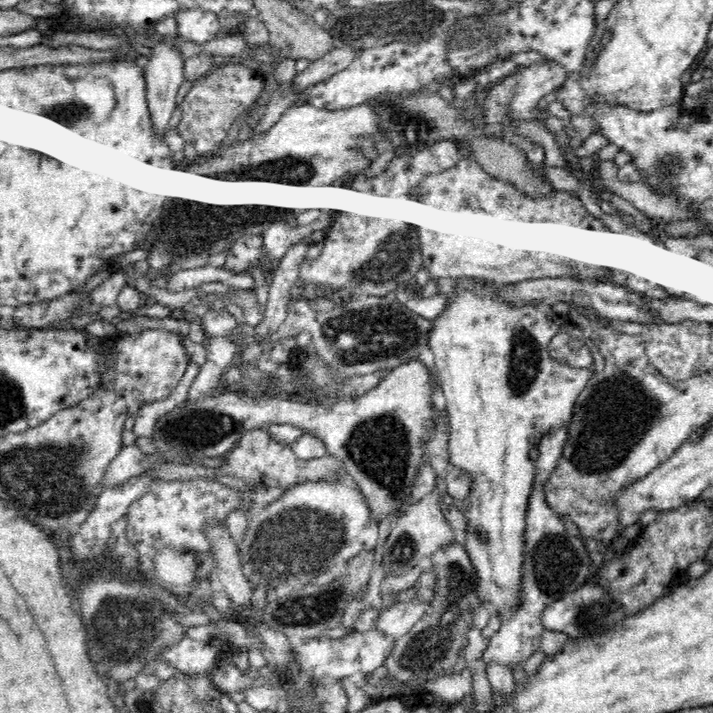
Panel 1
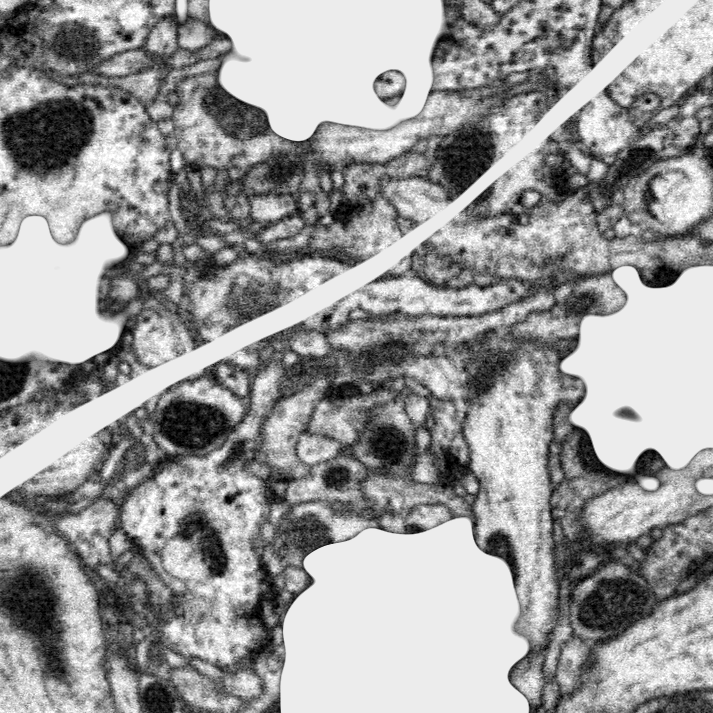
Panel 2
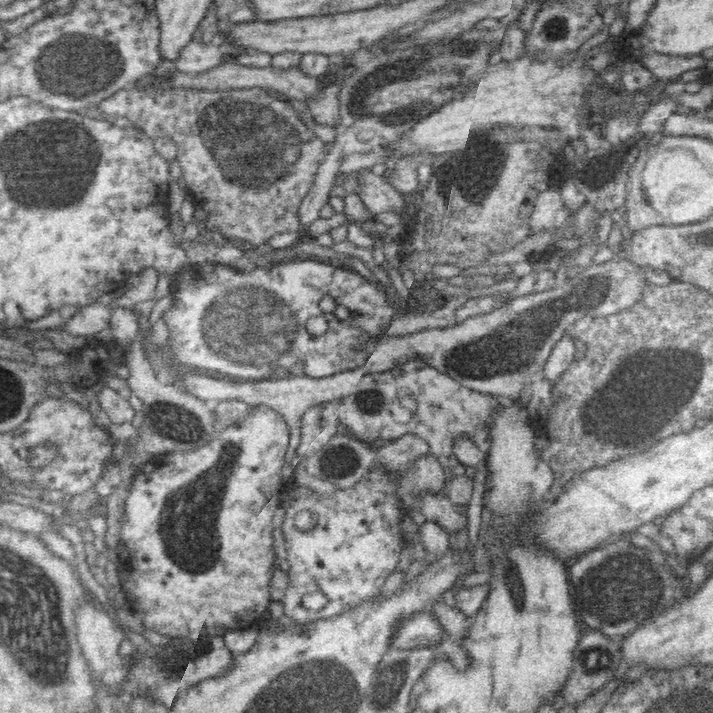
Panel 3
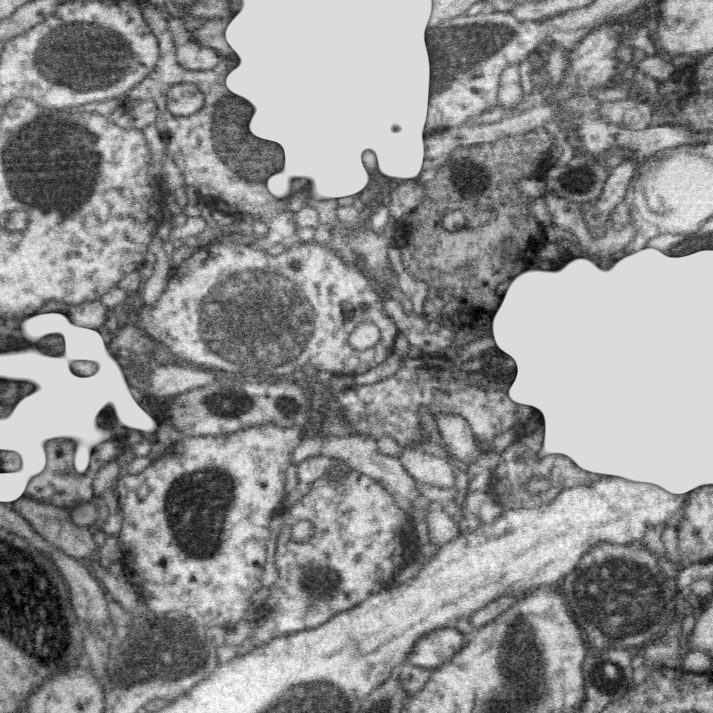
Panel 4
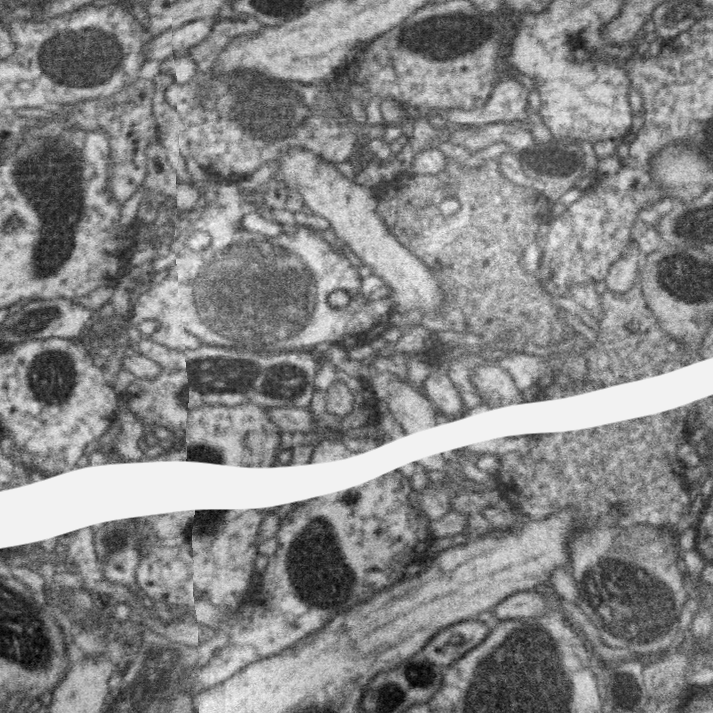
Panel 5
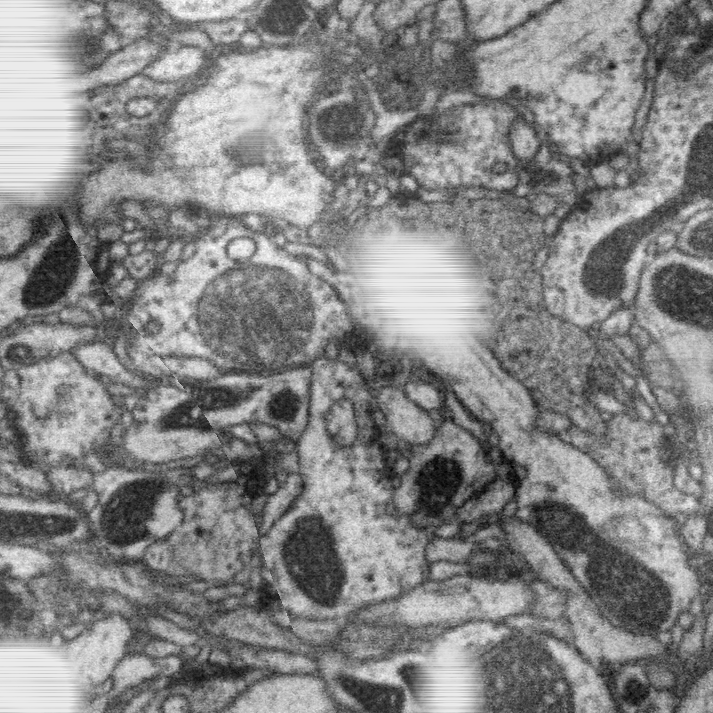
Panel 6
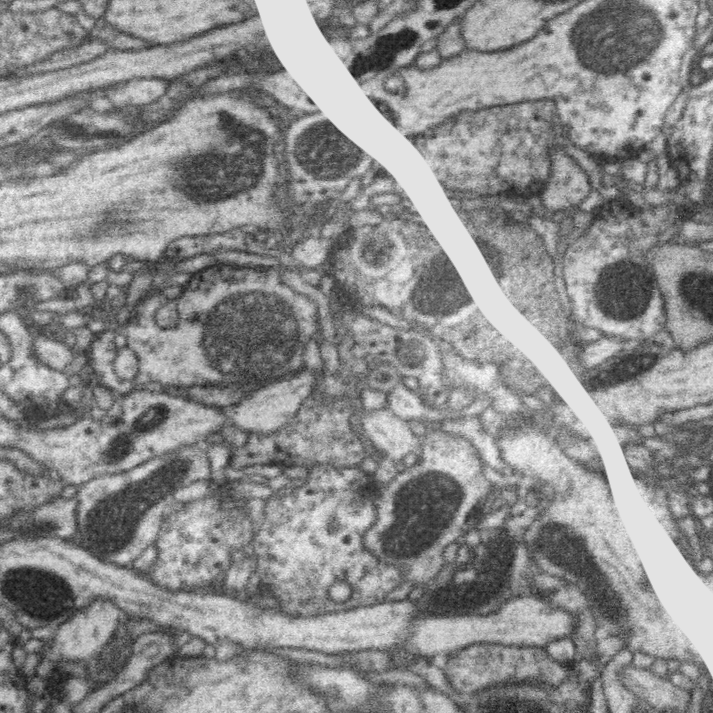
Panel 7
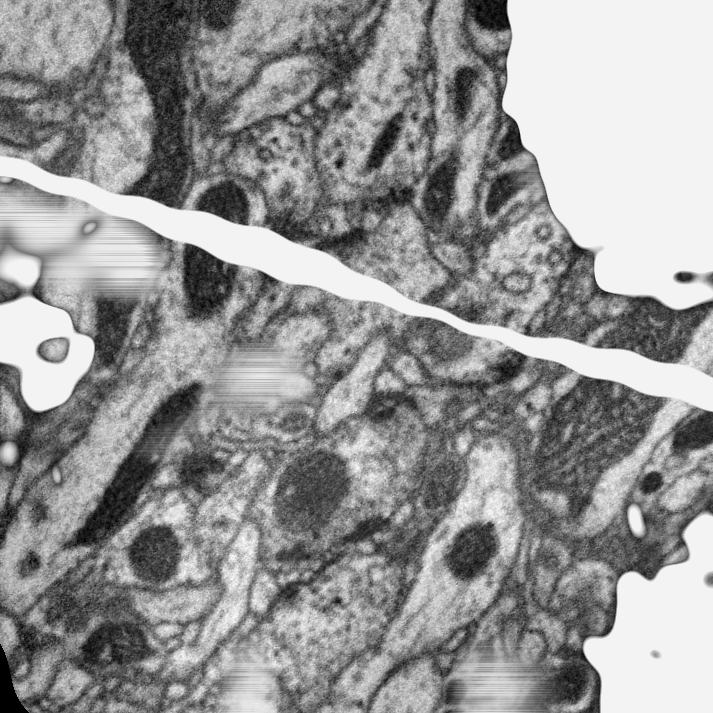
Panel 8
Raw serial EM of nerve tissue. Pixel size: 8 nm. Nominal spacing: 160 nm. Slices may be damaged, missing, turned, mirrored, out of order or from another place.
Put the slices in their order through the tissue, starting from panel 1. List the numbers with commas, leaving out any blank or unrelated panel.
1, 2, 3, 4, 5, 6, 7, 8

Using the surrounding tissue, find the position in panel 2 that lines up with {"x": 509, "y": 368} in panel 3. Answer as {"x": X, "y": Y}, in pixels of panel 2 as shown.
{"x": 512, "y": 390}

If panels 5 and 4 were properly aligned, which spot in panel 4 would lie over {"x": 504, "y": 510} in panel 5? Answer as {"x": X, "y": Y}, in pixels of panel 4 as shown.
{"x": 502, "y": 512}

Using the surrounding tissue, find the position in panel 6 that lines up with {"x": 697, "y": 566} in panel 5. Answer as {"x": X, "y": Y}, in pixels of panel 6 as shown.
{"x": 689, "y": 551}

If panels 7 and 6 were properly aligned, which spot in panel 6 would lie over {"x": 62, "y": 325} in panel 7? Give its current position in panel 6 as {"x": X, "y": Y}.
{"x": 85, "y": 322}

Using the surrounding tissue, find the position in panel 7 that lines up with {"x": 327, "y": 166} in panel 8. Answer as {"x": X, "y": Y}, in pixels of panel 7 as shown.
{"x": 282, "y": 535}

